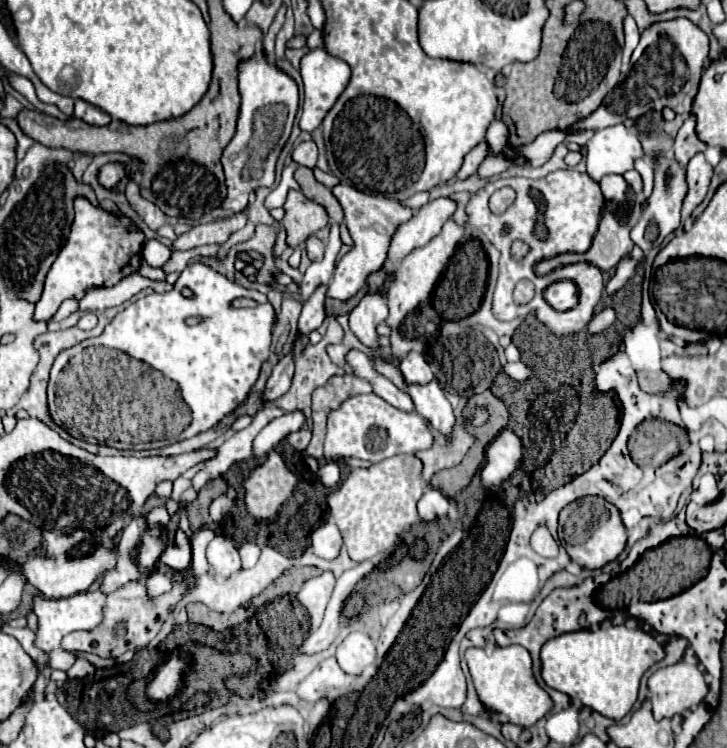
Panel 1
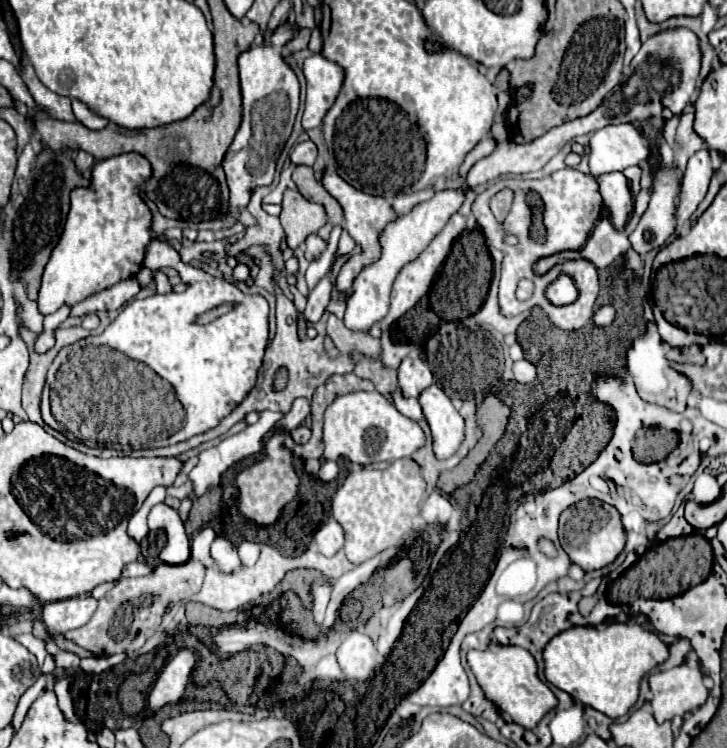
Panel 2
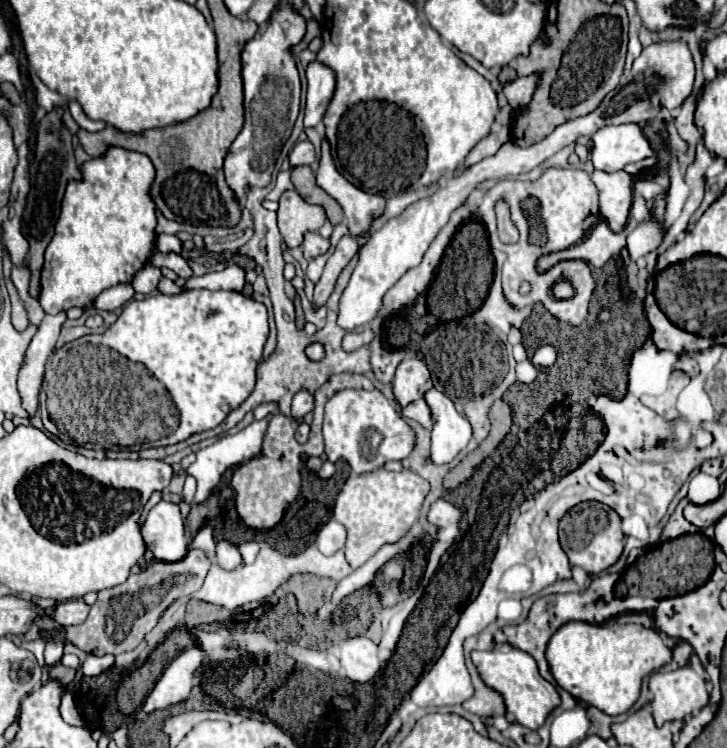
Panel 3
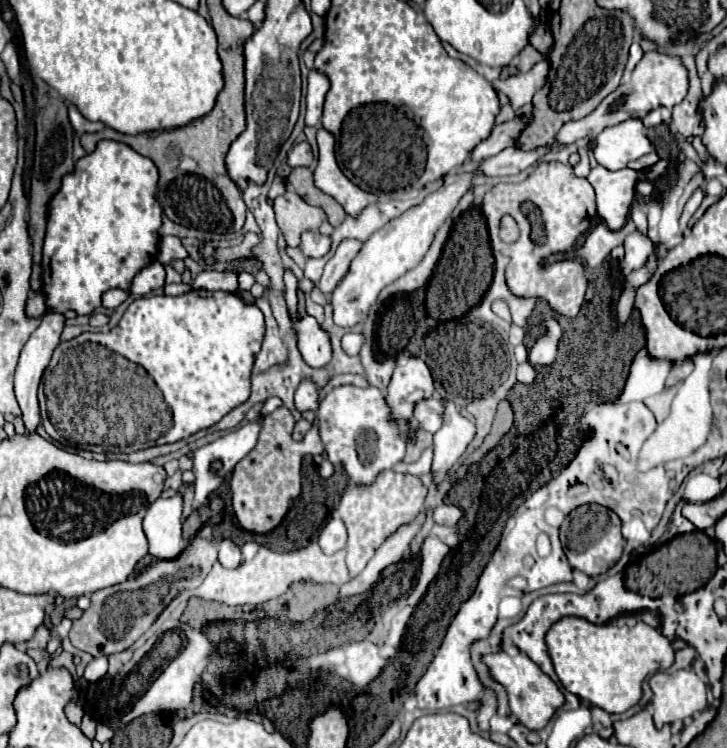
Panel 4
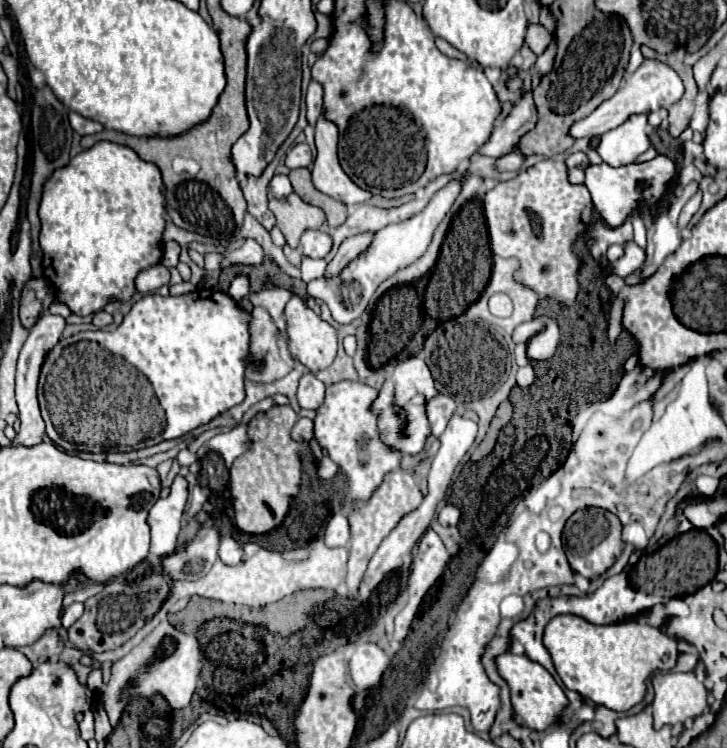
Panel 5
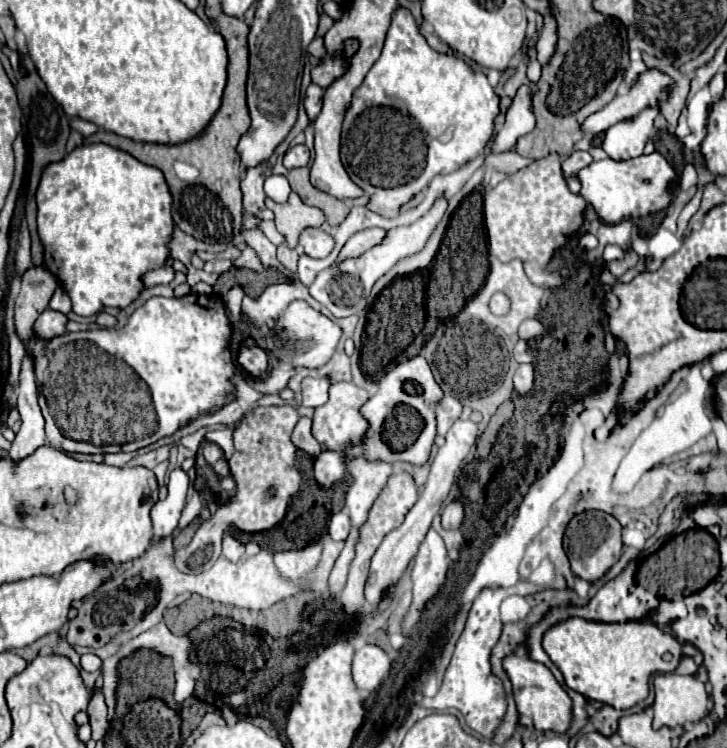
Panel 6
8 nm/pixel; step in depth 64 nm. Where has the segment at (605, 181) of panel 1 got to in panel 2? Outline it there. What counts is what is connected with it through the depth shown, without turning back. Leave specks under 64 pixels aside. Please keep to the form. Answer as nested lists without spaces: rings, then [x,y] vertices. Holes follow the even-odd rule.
[[[610,172],[604,176],[598,176],[600,194],[604,198],[604,206],[610,212],[612,224],[622,230],[628,216],[630,216],[630,188],[628,180],[622,172]]]

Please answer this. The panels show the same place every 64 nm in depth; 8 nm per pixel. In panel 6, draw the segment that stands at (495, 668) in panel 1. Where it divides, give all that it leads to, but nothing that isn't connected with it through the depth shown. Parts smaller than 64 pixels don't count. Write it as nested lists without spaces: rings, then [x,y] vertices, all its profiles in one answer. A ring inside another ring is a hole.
[[[523,644],[502,660],[502,666],[512,682],[514,702],[516,702],[520,716],[530,716],[536,730],[566,732],[570,726],[570,720],[572,720],[572,700],[564,692],[564,688],[556,682],[552,672],[544,664],[530,660],[527,648]]]

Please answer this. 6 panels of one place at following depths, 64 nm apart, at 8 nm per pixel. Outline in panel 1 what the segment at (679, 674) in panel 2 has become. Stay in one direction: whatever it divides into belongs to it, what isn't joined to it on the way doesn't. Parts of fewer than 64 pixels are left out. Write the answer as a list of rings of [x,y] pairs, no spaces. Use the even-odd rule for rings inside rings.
[[[684,660],[656,670],[648,678],[648,688],[652,692],[652,710],[654,710],[656,720],[672,718],[674,714],[682,714],[684,710],[698,706],[704,700],[704,696],[708,694],[708,684],[704,682],[704,674],[696,666],[686,664]]]

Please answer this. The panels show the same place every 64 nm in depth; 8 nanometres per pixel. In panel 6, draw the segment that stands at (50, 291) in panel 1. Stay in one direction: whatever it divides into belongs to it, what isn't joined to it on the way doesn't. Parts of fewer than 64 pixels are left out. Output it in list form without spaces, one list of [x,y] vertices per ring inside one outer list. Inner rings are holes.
[[[108,144],[78,146],[62,162],[48,164],[36,192],[36,202],[38,234],[44,246],[44,268],[58,278],[78,316],[98,314],[106,306],[126,308],[144,290],[140,280],[142,274],[164,266],[170,256],[168,242],[174,220],[170,214],[172,196],[164,174],[154,166],[142,164],[120,148]]]

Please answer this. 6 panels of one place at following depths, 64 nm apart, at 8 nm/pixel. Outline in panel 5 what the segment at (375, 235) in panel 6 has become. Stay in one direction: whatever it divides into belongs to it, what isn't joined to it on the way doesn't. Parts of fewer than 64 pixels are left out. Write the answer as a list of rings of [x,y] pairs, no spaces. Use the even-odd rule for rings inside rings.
[[[360,234],[360,236],[352,236],[348,240],[344,240],[336,252],[336,256],[332,258],[332,262],[326,266],[326,278],[338,276],[342,272],[342,268],[356,258],[360,252],[364,252],[368,248],[368,244],[372,242],[372,234]]]

